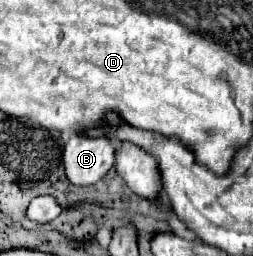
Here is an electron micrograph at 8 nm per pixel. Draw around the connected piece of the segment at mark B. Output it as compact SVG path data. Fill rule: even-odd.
M70 134L64 142L62 162L72 184L94 184L114 166L114 144L104 136L90 138L84 134Z

